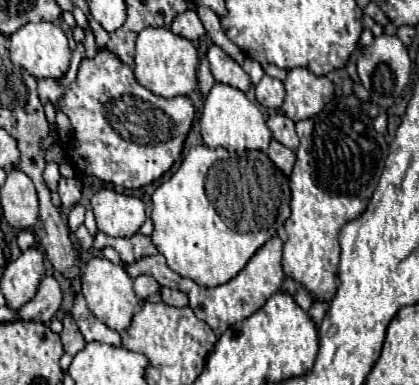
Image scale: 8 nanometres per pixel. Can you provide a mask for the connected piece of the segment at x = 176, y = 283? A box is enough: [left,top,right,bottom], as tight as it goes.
[128,237,284,337]

